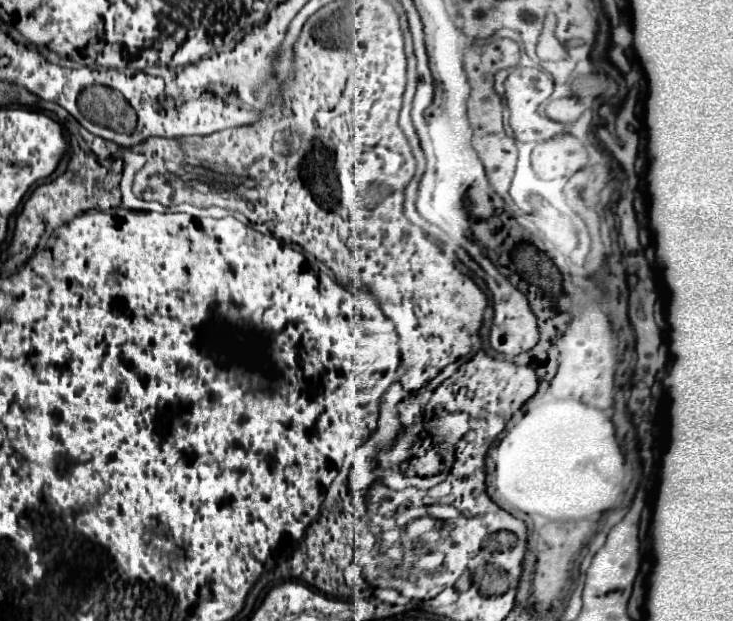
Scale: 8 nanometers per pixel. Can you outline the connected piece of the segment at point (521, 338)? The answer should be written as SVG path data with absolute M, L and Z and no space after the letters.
M515 287L507 289L507 301L497 307L497 315L491 323L489 345L507 357L513 357L535 347L539 331L525 295L519 293Z

